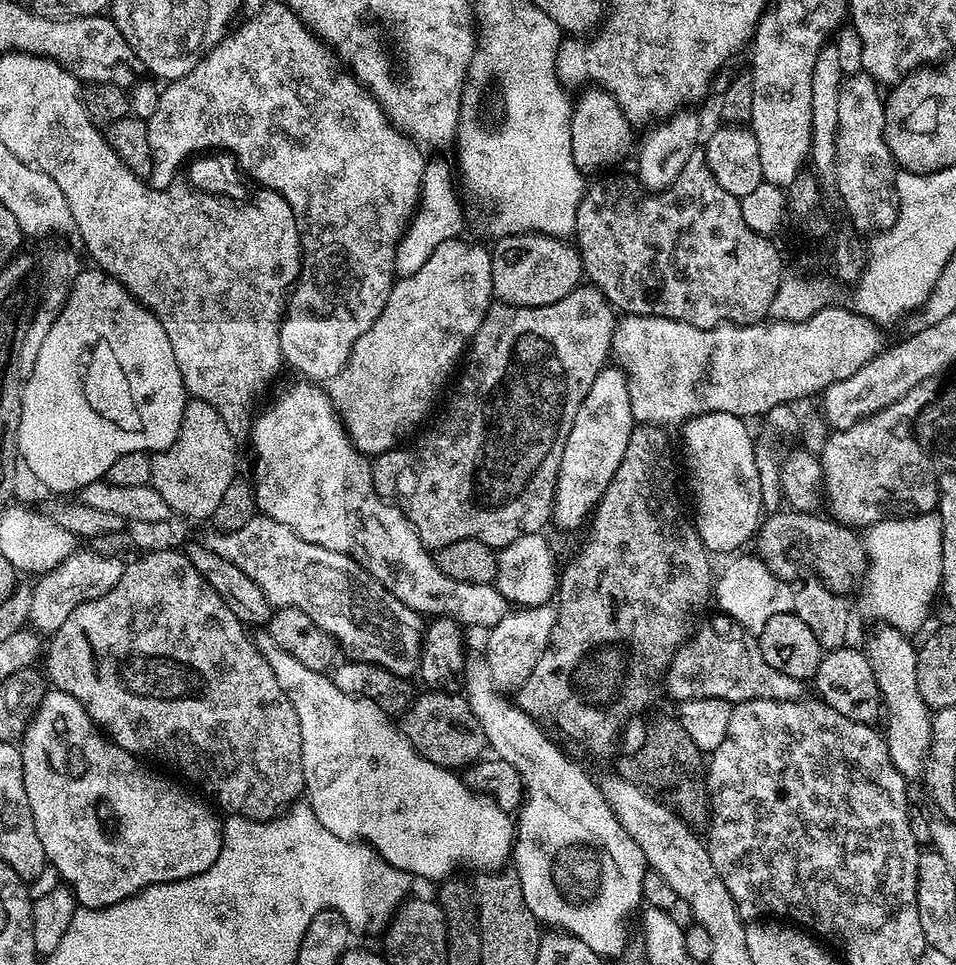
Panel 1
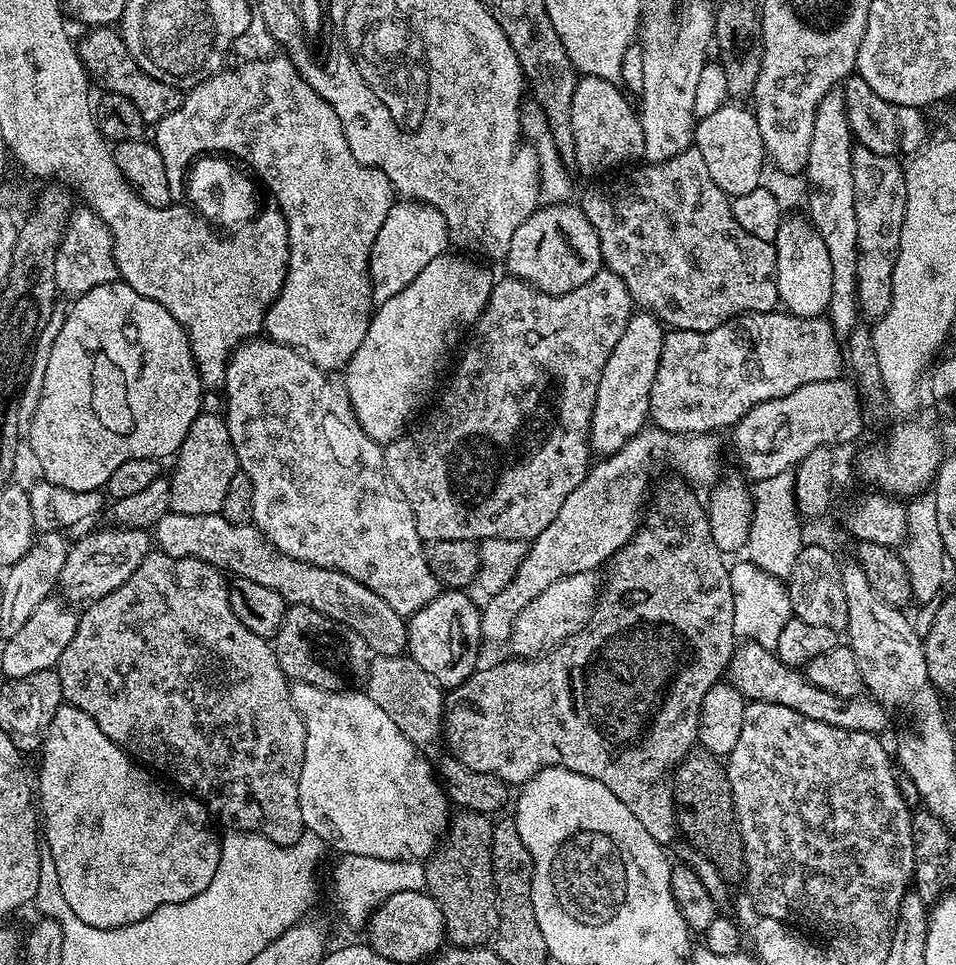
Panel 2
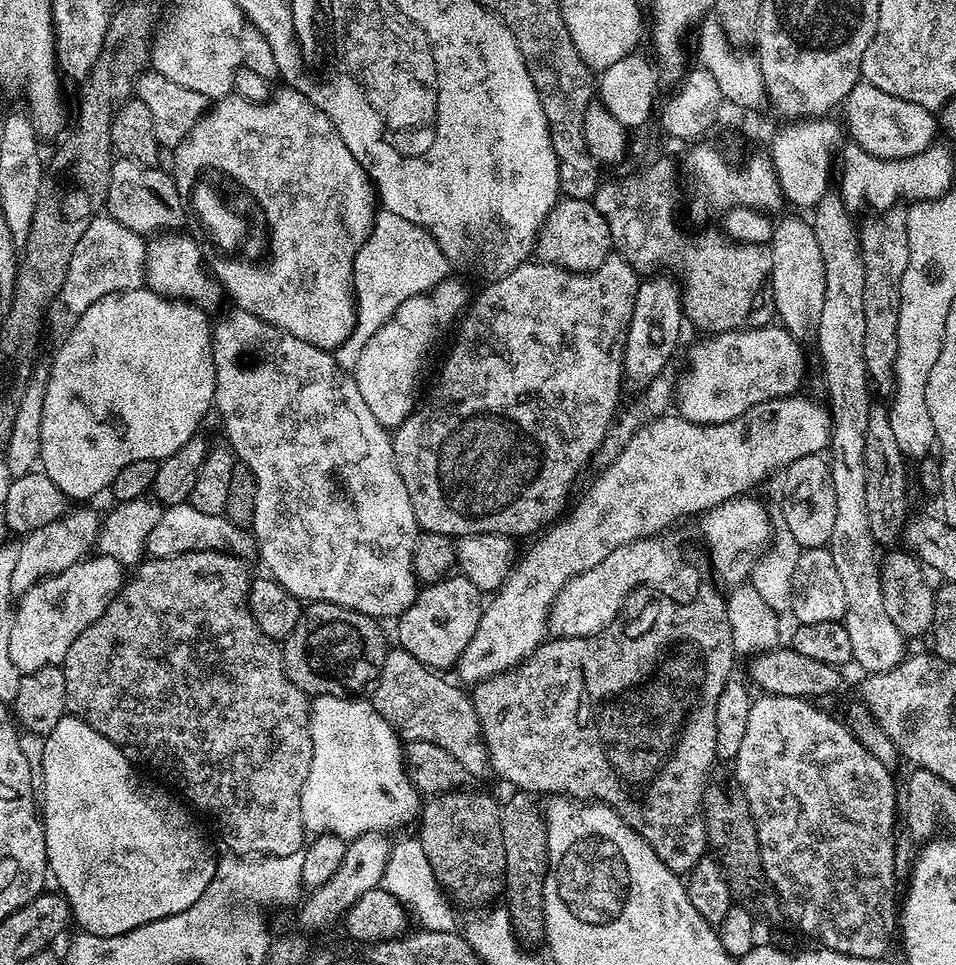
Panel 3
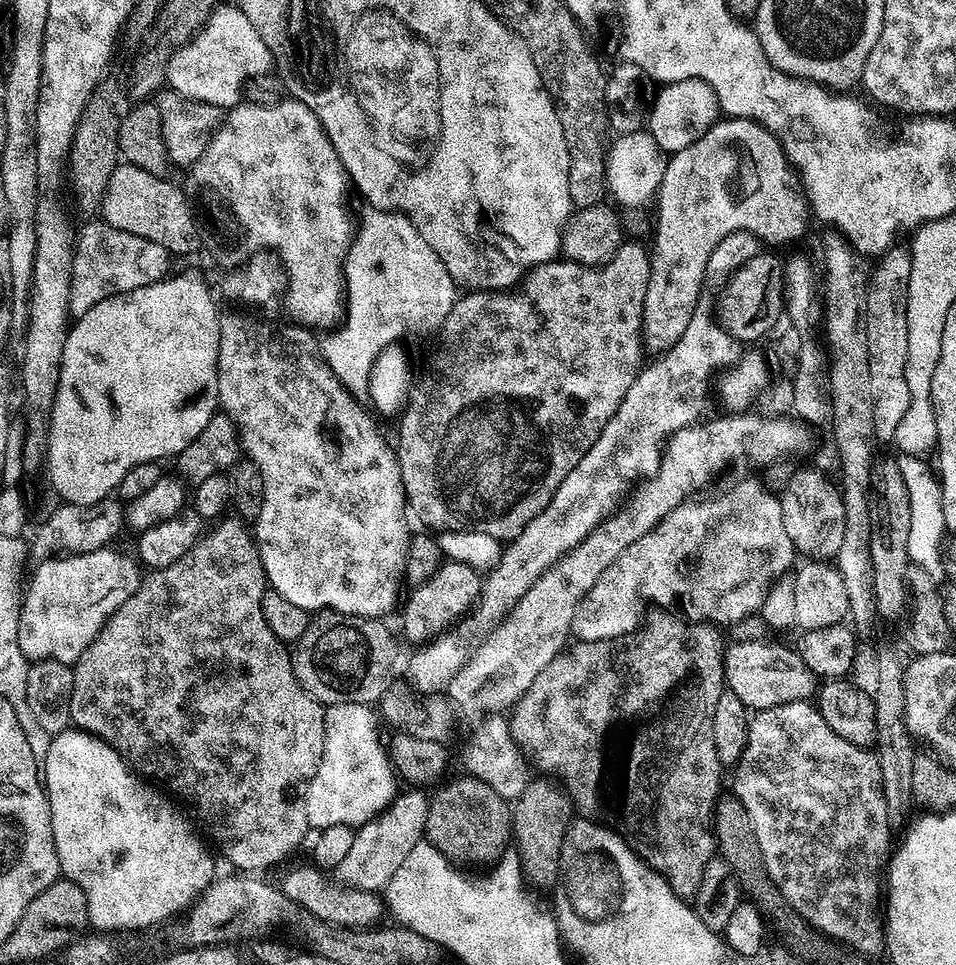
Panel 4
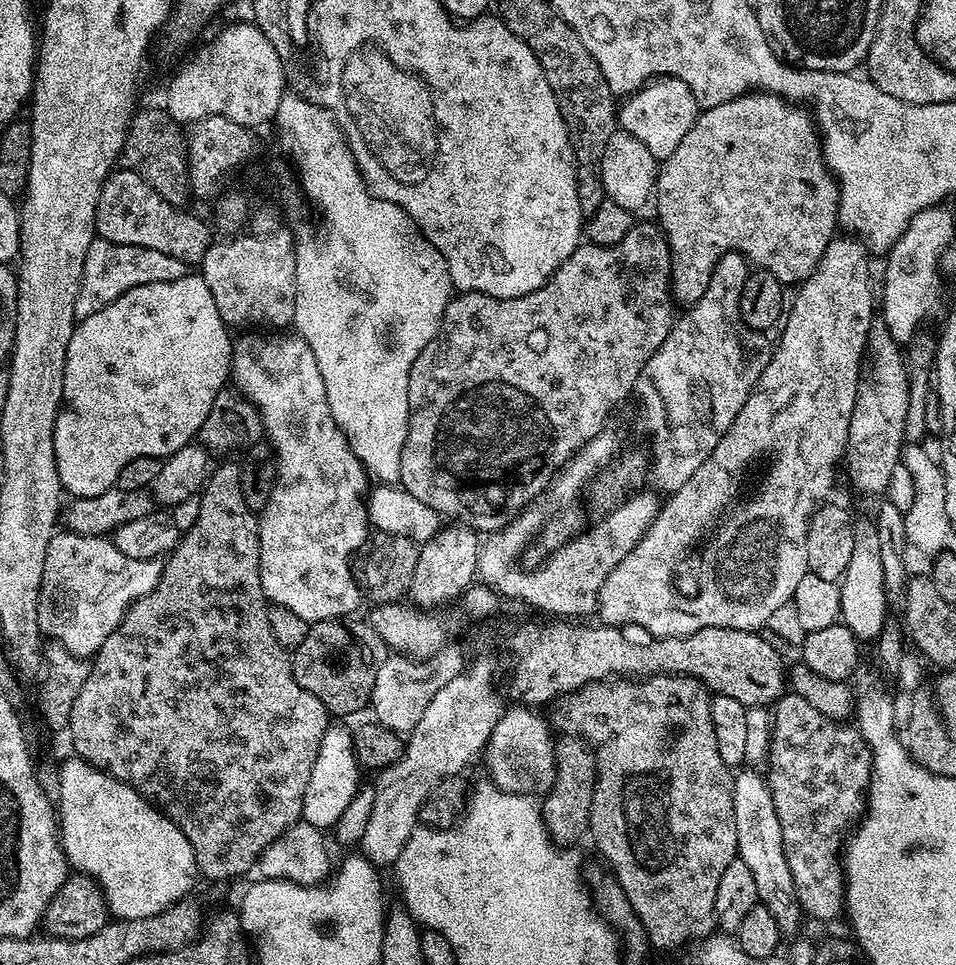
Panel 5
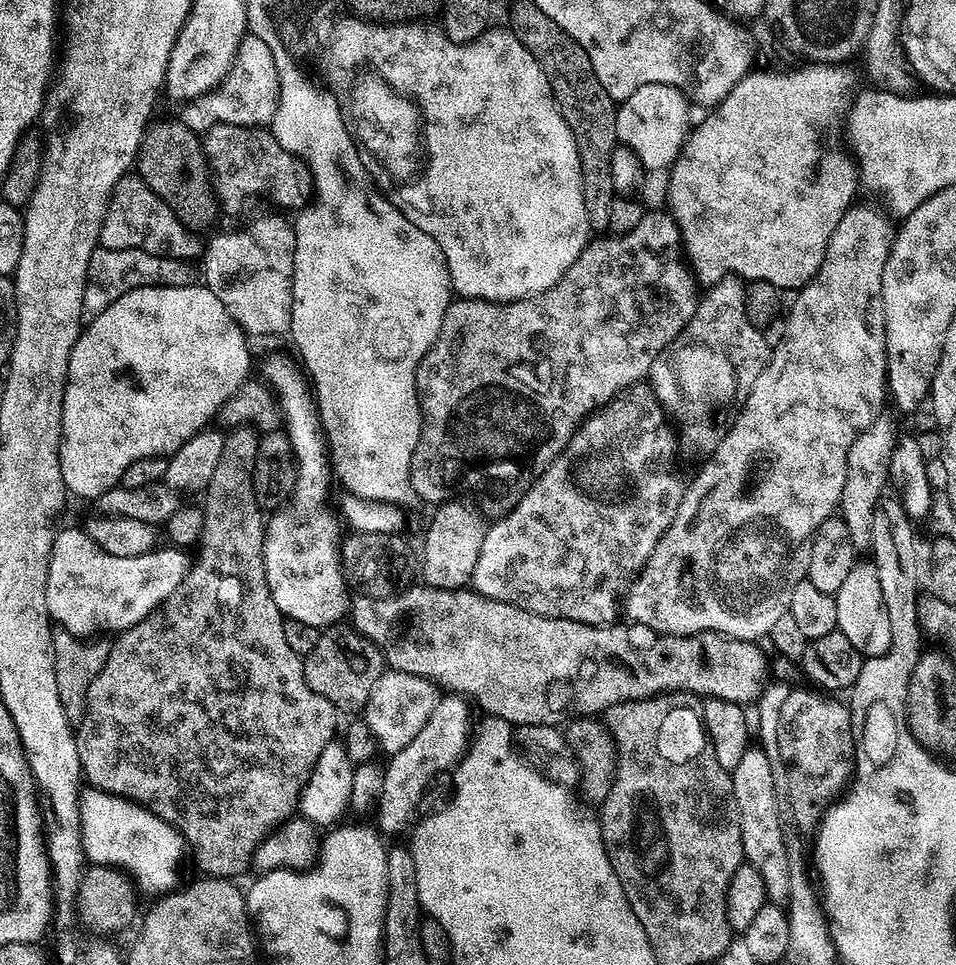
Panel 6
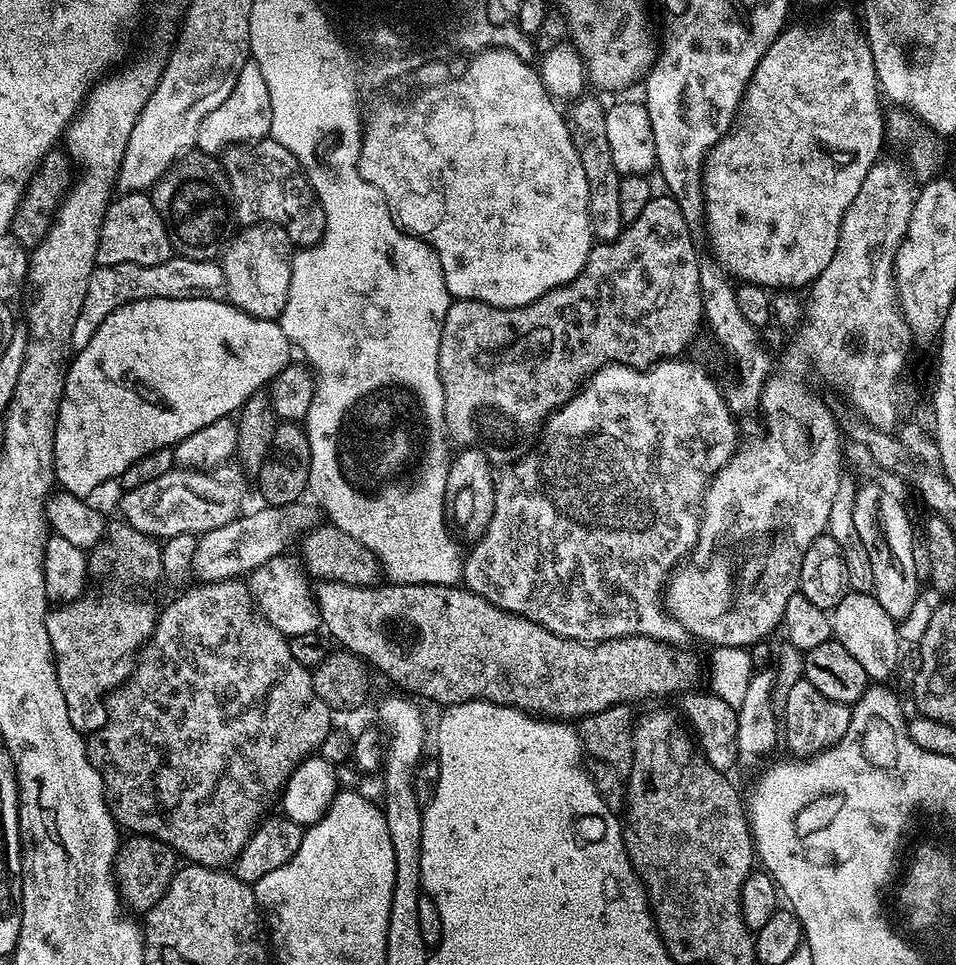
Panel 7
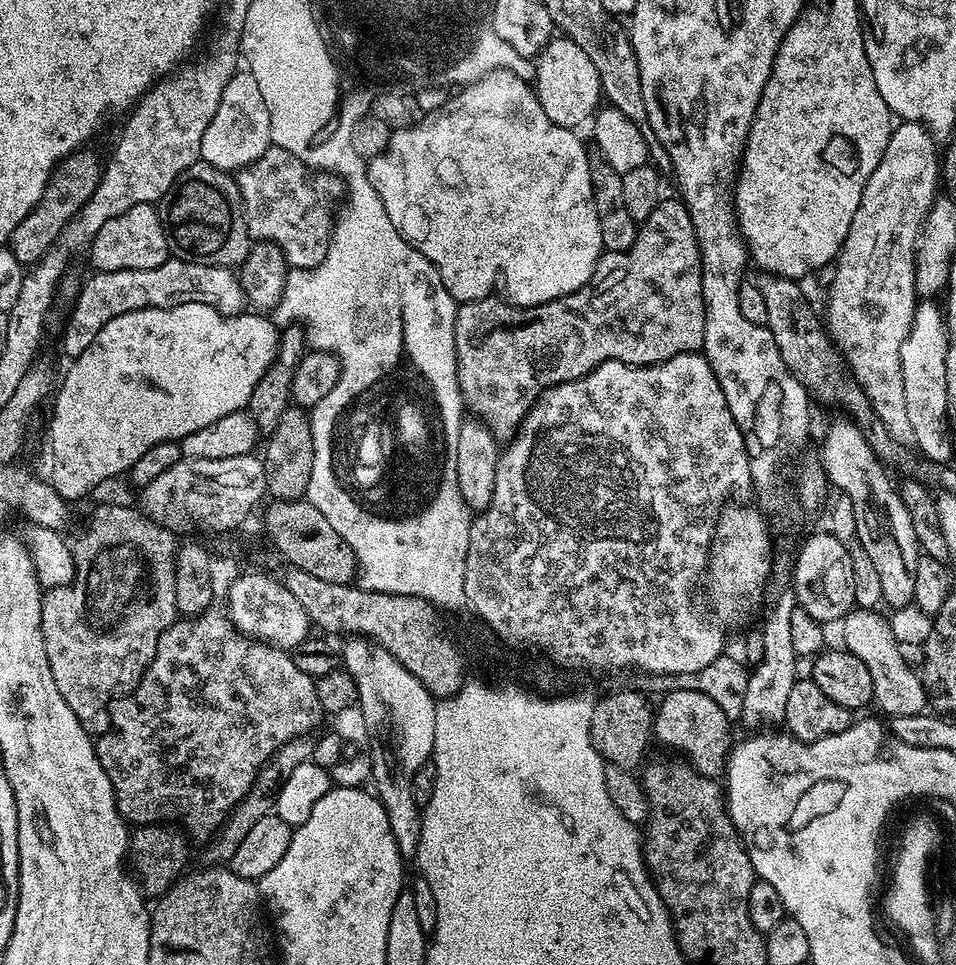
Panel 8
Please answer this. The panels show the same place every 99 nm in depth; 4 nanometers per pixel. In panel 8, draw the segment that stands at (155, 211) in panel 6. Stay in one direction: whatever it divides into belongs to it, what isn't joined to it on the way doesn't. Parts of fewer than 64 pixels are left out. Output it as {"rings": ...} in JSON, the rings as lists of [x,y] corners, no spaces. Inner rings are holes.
{"rings":[[[151,204],[130,206],[126,214],[110,218],[110,222],[106,222],[106,226],[102,226],[102,230],[98,230],[91,240],[92,249],[88,252],[88,260],[98,272],[150,270],[154,266],[162,266],[162,262],[170,258],[164,221],[161,213]]]}

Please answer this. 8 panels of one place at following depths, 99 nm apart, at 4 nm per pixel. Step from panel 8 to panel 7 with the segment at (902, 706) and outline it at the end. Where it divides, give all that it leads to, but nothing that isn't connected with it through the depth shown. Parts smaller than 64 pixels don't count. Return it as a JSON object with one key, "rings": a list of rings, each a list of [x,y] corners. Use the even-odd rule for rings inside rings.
{"rings":[[[855,590],[845,593],[838,606],[832,610],[831,617],[833,637],[842,642],[842,646],[862,664],[869,679],[885,681],[882,679],[895,670],[902,648],[897,621],[890,618],[886,610],[878,604],[873,593]]]}

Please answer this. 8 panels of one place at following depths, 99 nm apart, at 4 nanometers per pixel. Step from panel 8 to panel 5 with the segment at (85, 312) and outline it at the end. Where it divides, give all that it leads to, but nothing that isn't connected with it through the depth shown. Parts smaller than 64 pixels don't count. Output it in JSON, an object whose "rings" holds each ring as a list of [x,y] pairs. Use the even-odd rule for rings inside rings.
{"rings":[[[97,238],[93,240],[90,250],[86,250],[82,286],[76,299],[76,319],[81,321],[90,318],[90,314],[98,314],[102,306],[110,306],[114,298],[122,298],[122,294],[126,294],[126,290],[134,290],[134,286],[150,286],[150,282],[174,282],[189,275],[189,272],[189,265],[178,258],[170,258],[170,254],[161,254],[146,246],[126,246]]]}

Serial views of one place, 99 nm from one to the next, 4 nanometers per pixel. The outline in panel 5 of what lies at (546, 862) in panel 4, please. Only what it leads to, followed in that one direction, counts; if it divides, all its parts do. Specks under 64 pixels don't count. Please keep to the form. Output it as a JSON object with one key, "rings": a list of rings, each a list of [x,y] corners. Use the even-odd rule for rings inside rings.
{"rings":[[[572,734],[555,741],[556,777],[542,800],[544,825],[548,837],[561,846],[573,845],[580,835],[588,832],[588,819],[592,816],[592,795],[596,785],[596,758],[583,740]]]}

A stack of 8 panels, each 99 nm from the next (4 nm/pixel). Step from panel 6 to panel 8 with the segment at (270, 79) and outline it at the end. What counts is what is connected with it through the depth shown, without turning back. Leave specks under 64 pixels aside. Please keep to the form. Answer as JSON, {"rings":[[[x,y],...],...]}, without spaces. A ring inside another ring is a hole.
{"rings":[[[240,70],[230,78],[206,134],[202,134],[200,160],[223,172],[237,173],[248,164],[253,164],[266,150],[273,147],[270,130],[270,110],[266,110],[266,98],[252,76],[251,71]]]}

